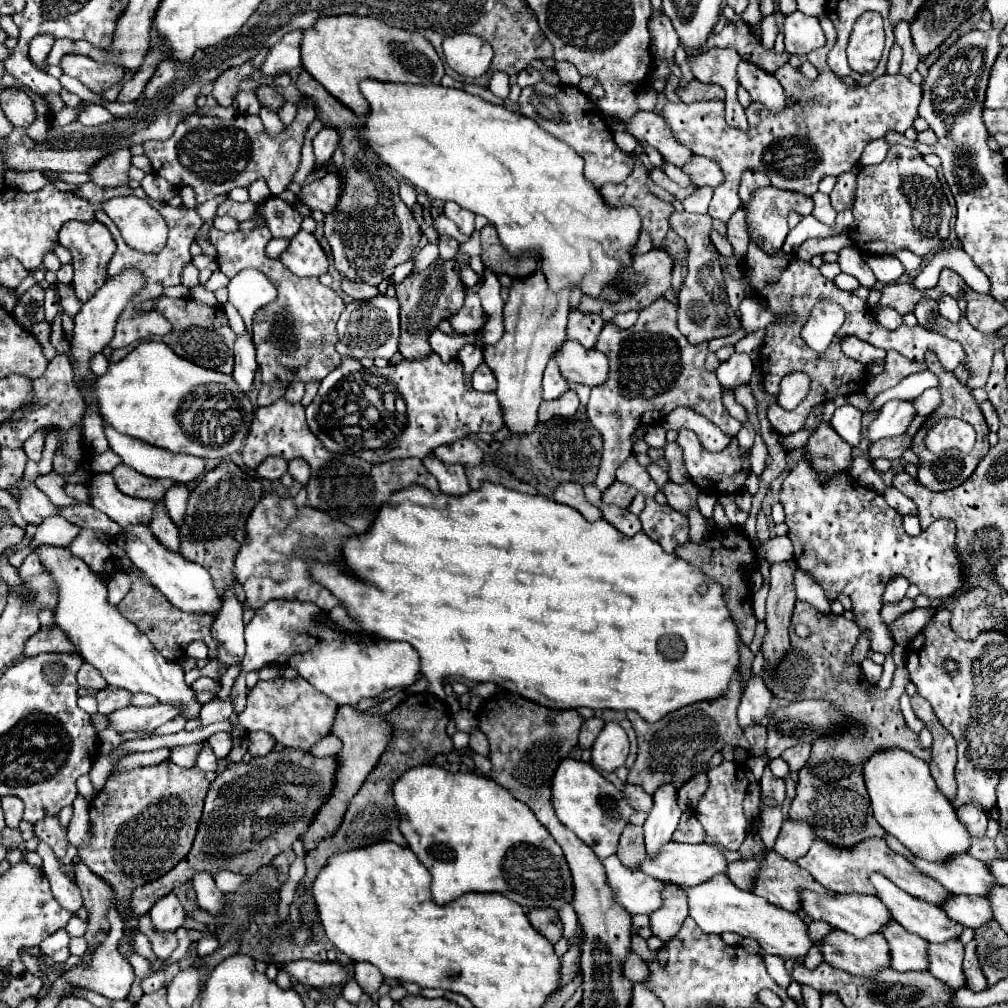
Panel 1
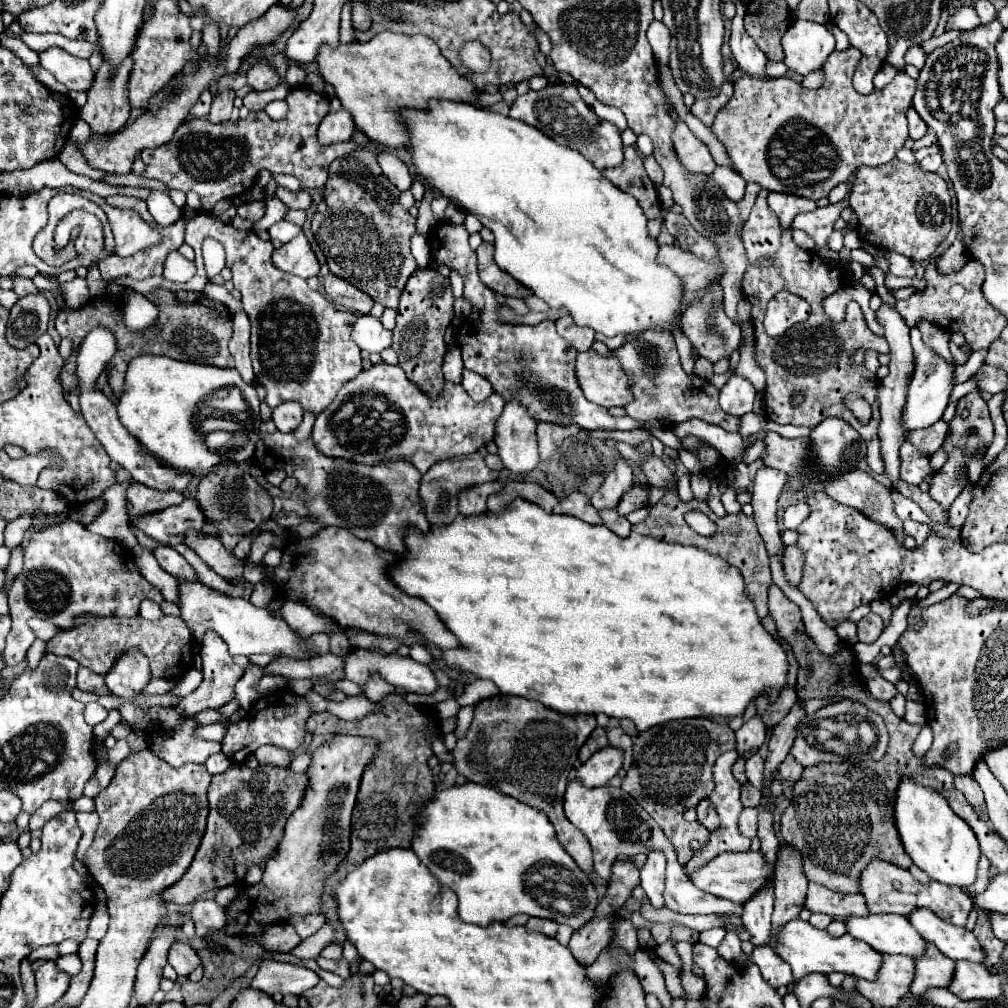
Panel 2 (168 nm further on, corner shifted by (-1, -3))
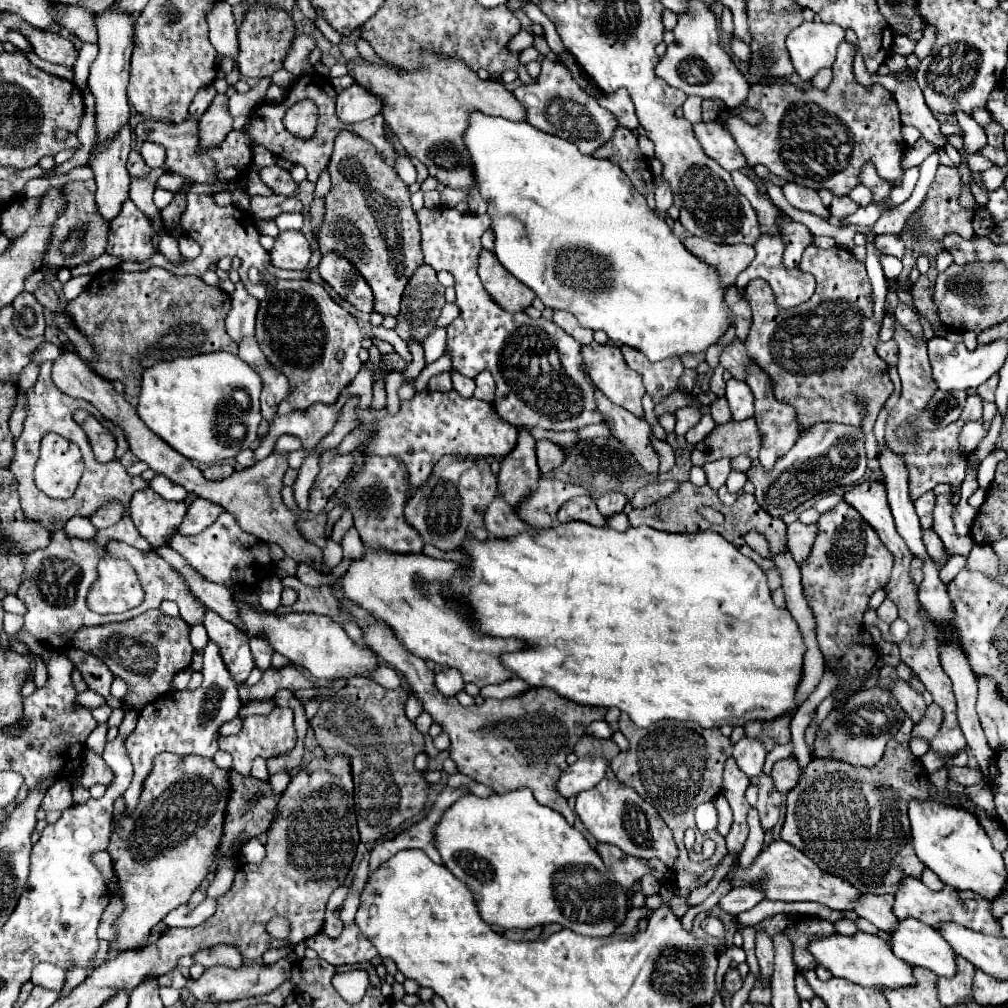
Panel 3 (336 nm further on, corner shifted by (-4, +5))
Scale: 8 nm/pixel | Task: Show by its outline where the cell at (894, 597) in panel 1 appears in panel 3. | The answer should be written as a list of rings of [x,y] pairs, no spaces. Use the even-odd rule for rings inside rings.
[[[896,619],[896,621],[890,625],[890,633],[892,633],[892,643],[894,643],[894,645],[900,645],[900,643],[906,639],[906,635],[908,635],[908,627],[904,625],[904,621]]]

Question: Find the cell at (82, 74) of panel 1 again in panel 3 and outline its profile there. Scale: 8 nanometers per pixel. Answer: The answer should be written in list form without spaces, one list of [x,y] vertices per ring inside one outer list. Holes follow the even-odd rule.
[[[28,29],[26,39],[32,45],[32,51],[50,63],[60,63],[66,67],[74,67],[78,59],[78,51],[74,43],[58,33],[52,31],[40,31],[40,29]]]

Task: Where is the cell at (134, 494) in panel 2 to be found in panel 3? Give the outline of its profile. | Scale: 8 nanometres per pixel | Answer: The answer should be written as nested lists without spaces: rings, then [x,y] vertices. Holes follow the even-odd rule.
[[[144,489],[132,497],[132,521],[140,535],[154,547],[162,547],[178,531],[186,513],[184,503],[164,501],[152,489]]]

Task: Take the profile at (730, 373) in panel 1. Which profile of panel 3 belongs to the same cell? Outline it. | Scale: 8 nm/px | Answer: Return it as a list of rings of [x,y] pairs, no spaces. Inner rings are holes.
[[[730,379],[726,383],[726,399],[730,403],[734,421],[744,421],[744,419],[754,417],[754,405],[752,405],[754,397],[752,397],[750,387],[744,381]]]

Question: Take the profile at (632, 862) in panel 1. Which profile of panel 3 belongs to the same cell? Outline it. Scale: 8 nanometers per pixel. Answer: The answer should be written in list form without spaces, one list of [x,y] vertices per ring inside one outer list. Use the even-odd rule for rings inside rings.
[[[598,843],[596,851],[602,855],[602,859],[606,861],[610,873],[616,877],[616,881],[624,889],[632,887],[634,881],[642,879],[650,871],[646,859],[638,859],[638,857],[626,855],[624,851],[620,851],[618,847],[612,847],[608,843]]]

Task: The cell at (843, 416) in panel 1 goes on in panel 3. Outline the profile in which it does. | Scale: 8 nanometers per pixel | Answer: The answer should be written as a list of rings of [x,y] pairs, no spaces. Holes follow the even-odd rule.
[[[818,423],[810,431],[802,433],[796,445],[782,455],[776,465],[766,471],[762,465],[750,467],[746,473],[754,483],[756,503],[772,517],[784,517],[818,493],[828,493],[836,487],[856,485],[862,481],[866,471],[866,453],[862,433],[850,425],[840,423]]]

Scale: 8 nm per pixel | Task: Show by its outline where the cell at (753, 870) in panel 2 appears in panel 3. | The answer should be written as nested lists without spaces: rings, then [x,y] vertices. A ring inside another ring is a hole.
[[[778,839],[772,841],[768,847],[762,849],[762,853],[754,859],[754,863],[748,869],[742,869],[738,865],[738,871],[734,871],[732,883],[738,885],[764,885],[764,893],[768,899],[776,901],[816,901],[822,905],[828,905],[830,909],[838,911],[854,911],[854,901],[862,895],[850,881],[836,877],[828,871],[822,871],[812,859],[808,859],[804,853],[800,853],[796,847],[788,845],[786,841]]]

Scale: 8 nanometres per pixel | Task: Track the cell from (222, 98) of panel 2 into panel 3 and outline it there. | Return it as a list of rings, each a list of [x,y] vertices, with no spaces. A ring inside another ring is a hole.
[[[216,95],[208,111],[198,121],[198,145],[202,149],[218,147],[232,131],[232,117],[228,113],[228,97]]]

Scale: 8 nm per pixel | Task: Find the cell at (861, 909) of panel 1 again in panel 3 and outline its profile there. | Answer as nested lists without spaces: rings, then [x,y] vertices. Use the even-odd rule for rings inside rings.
[[[900,921],[896,933],[890,933],[892,951],[908,961],[934,971],[940,977],[956,975],[956,953],[950,943],[930,925],[920,921]]]

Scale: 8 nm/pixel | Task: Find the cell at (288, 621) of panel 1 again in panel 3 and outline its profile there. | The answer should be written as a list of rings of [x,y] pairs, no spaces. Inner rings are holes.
[[[444,669],[436,675],[436,687],[446,695],[446,697],[454,697],[456,693],[460,693],[464,689],[464,679],[462,673],[458,669]]]

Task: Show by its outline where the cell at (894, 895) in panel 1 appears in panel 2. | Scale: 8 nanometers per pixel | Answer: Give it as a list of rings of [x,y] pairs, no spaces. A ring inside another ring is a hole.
[[[915,909],[909,915],[909,923],[921,933],[925,941],[931,941],[949,959],[969,959],[973,963],[983,963],[981,945],[965,927],[943,921],[931,909]]]

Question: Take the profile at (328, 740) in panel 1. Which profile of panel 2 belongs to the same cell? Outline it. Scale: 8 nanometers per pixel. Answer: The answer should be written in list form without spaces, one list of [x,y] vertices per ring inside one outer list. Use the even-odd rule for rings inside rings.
[[[303,751],[303,753],[299,753],[297,757],[293,757],[293,761],[291,761],[291,769],[293,769],[293,771],[307,771],[309,763],[311,763],[311,753]]]

